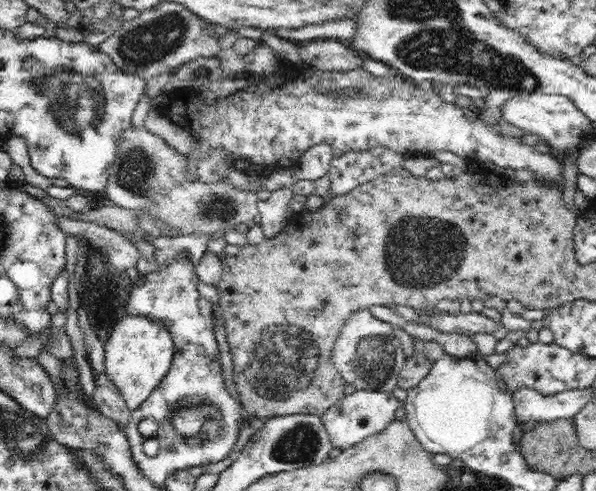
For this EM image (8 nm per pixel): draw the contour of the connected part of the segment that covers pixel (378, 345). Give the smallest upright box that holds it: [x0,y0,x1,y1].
[331,308,406,393]

